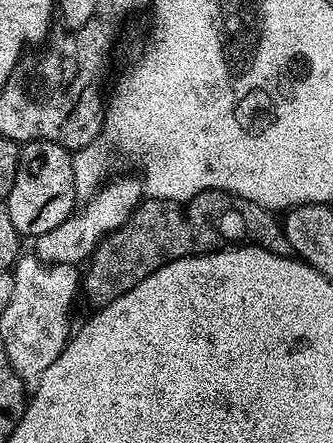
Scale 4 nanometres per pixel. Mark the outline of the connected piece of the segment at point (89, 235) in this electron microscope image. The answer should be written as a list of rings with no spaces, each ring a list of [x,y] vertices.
[[[128,175],[109,178],[95,195],[87,200],[88,203],[72,212],[72,215],[62,225],[50,229],[50,233],[35,236],[34,254],[44,263],[57,263],[58,265],[87,264],[96,247],[106,238],[111,231],[117,231],[120,226],[128,221],[132,212],[142,202],[142,183],[139,178],[131,179]]]

